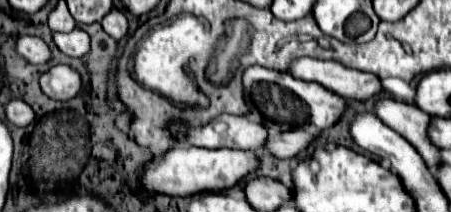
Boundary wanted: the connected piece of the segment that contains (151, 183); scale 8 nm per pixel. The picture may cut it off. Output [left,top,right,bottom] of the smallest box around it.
[141,143,259,195]

